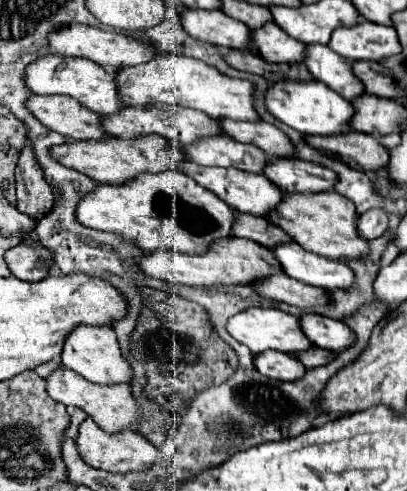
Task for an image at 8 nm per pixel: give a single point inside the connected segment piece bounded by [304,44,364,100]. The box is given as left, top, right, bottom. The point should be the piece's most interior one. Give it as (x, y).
(326, 66)

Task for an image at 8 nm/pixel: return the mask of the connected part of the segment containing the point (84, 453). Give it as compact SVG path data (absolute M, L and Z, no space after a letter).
M86 418L80 424L80 434L76 438L76 444L78 444L78 452L86 464L106 470L106 472L116 472L116 474L148 470L162 458L160 450L156 446L152 446L144 436L134 434L134 432L120 432L118 436L110 436L110 434L102 432L98 426L94 426L94 422L90 418Z

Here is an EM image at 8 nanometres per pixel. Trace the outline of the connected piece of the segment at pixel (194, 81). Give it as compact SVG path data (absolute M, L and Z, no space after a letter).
M158 54L154 60L130 66L118 72L116 76L120 100L126 106L144 106L144 104L174 104L182 108L202 110L208 116L218 120L246 120L256 122L260 120L258 112L254 110L254 90L256 86L250 80L230 78L216 68L204 64L202 60L176 56L176 54Z

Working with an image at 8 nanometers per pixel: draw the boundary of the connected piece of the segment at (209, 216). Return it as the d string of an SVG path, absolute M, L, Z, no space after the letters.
M162 172L162 174L142 174L134 180L134 184L122 184L122 186L110 186L110 184L98 184L90 196L82 198L76 216L80 224L88 224L90 228L106 230L106 232L118 232L122 238L134 240L140 248L146 252L156 250L174 250L184 254L204 254L212 242L220 238L230 236L230 228L234 224L234 210L226 206L214 192L202 188L198 182L194 182L190 176L182 172Z

